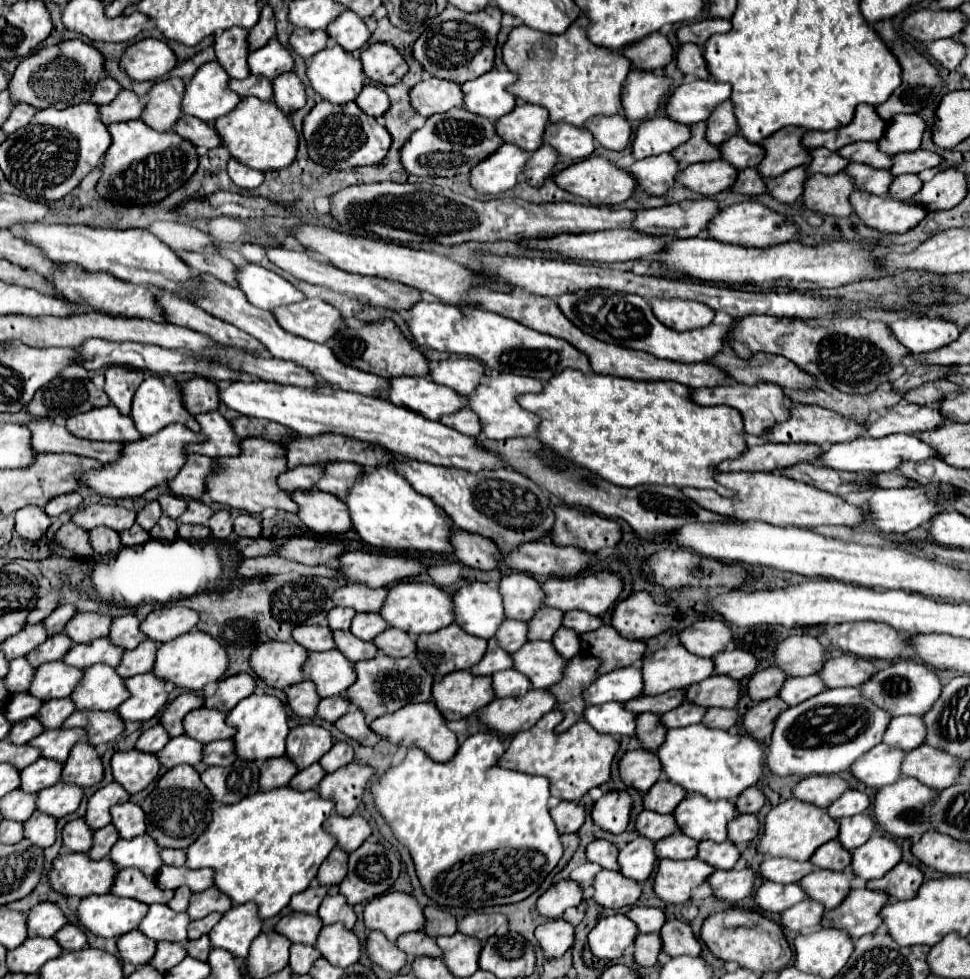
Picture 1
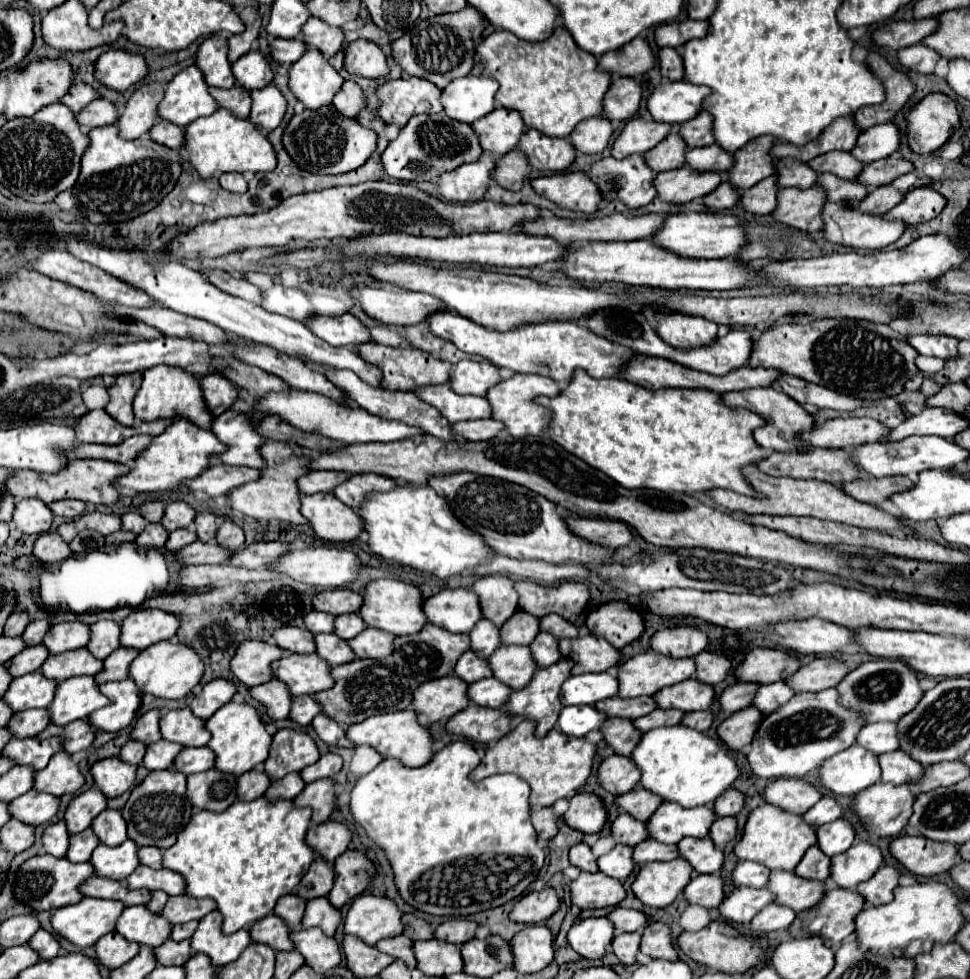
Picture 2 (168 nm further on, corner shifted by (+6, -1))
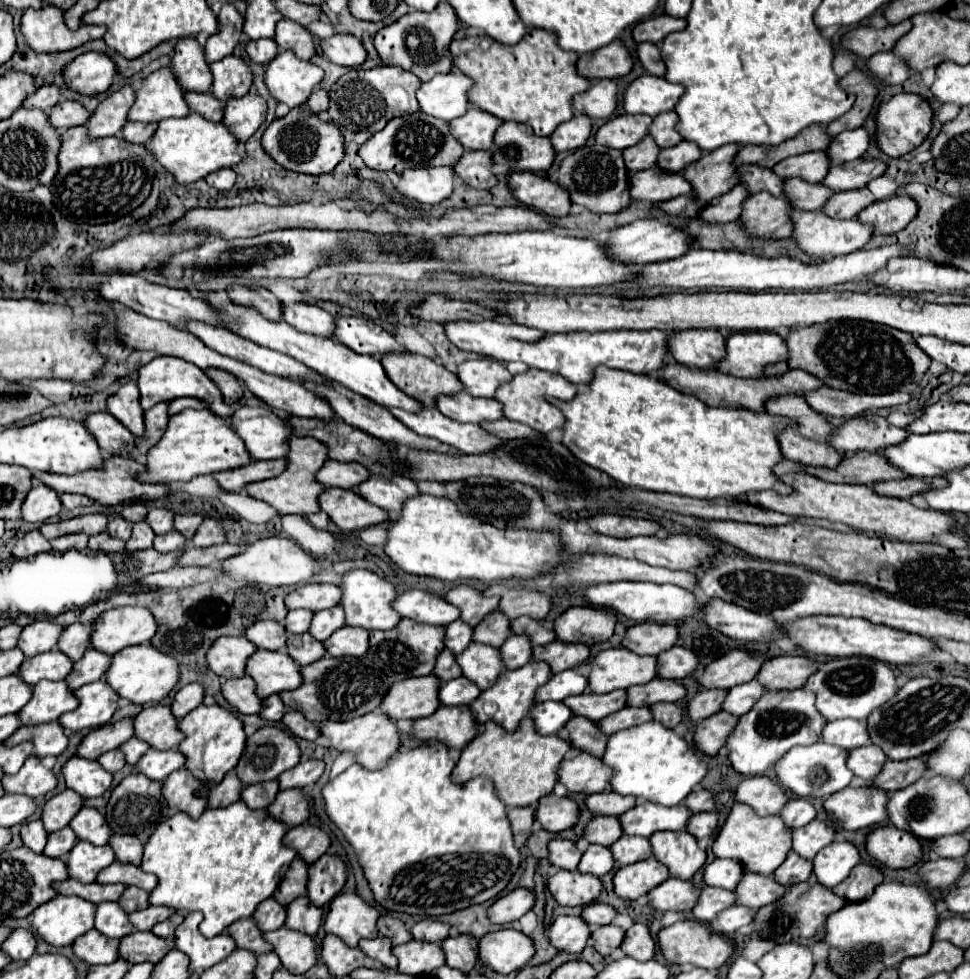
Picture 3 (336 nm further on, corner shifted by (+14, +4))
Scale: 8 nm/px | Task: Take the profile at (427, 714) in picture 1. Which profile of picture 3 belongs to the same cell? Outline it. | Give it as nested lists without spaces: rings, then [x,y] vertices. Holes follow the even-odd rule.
[[[366,713],[362,717],[350,719],[350,721],[326,721],[322,723],[322,735],[330,739],[332,749],[336,751],[352,751],[356,753],[356,761],[366,769],[382,769],[392,759],[392,755],[400,749],[400,733],[396,729],[396,723],[386,713]]]

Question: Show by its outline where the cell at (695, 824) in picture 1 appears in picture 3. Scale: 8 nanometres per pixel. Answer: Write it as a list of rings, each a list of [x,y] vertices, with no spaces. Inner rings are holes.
[[[642,801],[624,813],[620,823],[626,835],[650,837],[656,831],[682,831],[686,829],[690,817],[692,811],[684,803],[666,807],[654,805],[652,801]]]

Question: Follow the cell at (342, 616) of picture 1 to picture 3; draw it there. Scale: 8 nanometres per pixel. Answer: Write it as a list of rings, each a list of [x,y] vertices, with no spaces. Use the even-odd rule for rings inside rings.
[[[296,609],[290,611],[286,617],[286,629],[290,633],[306,633],[310,629],[310,621],[312,621],[312,611],[308,609]]]

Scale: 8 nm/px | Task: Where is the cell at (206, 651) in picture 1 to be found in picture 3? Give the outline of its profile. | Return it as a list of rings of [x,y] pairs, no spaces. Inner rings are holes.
[[[134,645],[130,649],[122,649],[112,657],[112,665],[106,673],[106,683],[116,689],[120,697],[130,699],[132,703],[160,703],[180,681],[180,665],[174,657],[158,651],[148,645]]]

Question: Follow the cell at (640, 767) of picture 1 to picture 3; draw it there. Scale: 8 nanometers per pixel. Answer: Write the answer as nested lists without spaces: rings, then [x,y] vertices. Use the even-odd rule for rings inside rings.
[[[580,753],[560,765],[560,783],[572,793],[602,793],[610,789],[612,769],[602,759]]]

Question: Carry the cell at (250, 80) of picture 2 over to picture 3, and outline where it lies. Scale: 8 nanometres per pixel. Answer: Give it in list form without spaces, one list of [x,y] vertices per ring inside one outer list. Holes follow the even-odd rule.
[[[228,55],[222,61],[216,61],[210,65],[214,73],[214,85],[212,93],[220,101],[228,101],[230,97],[242,97],[252,87],[252,69],[242,57]]]

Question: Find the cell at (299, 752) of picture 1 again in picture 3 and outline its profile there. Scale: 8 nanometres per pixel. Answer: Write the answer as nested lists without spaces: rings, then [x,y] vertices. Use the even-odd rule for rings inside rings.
[[[270,725],[270,727],[258,729],[254,735],[248,737],[246,749],[244,749],[244,753],[242,753],[242,757],[240,757],[238,765],[236,765],[236,775],[244,785],[272,781],[280,773],[284,773],[286,769],[296,767],[298,761],[300,761],[300,747],[298,747],[296,739],[288,731],[284,731],[284,729],[276,727],[276,725]]]

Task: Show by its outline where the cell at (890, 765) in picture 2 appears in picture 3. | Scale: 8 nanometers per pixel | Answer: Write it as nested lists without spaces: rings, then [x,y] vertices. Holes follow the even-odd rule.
[[[864,745],[864,747],[858,747],[858,749],[850,751],[848,769],[854,775],[862,777],[864,781],[872,781],[882,771],[882,765],[886,761],[888,759],[878,745]]]

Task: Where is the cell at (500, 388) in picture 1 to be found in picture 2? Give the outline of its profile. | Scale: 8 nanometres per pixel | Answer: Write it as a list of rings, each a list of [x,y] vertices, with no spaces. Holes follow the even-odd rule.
[[[514,374],[510,380],[502,380],[496,386],[492,386],[486,394],[490,406],[492,406],[492,418],[504,422],[506,432],[510,432],[516,438],[524,438],[524,436],[538,436],[546,430],[546,426],[550,424],[550,410],[536,404],[534,398],[536,396],[556,396],[558,392],[562,392],[562,386],[546,376],[536,376],[536,374]]]

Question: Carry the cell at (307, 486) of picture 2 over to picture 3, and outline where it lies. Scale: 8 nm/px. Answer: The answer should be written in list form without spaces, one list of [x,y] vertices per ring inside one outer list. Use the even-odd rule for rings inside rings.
[[[328,459],[322,469],[316,473],[316,481],[326,487],[344,487],[354,489],[354,485],[360,485],[364,477],[370,475],[370,471],[360,463],[342,463]]]

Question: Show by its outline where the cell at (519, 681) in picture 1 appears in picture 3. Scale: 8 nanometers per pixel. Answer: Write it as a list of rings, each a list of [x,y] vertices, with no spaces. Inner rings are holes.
[[[458,677],[444,683],[438,697],[442,705],[470,705],[480,697],[480,693],[482,689],[476,683],[472,683],[466,677]]]

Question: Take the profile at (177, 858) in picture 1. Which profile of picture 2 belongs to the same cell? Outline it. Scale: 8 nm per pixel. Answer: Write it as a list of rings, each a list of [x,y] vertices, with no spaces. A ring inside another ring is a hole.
[[[142,846],[138,850],[138,860],[140,860],[140,864],[158,870],[158,868],[162,868],[162,850],[158,850],[156,846]]]

